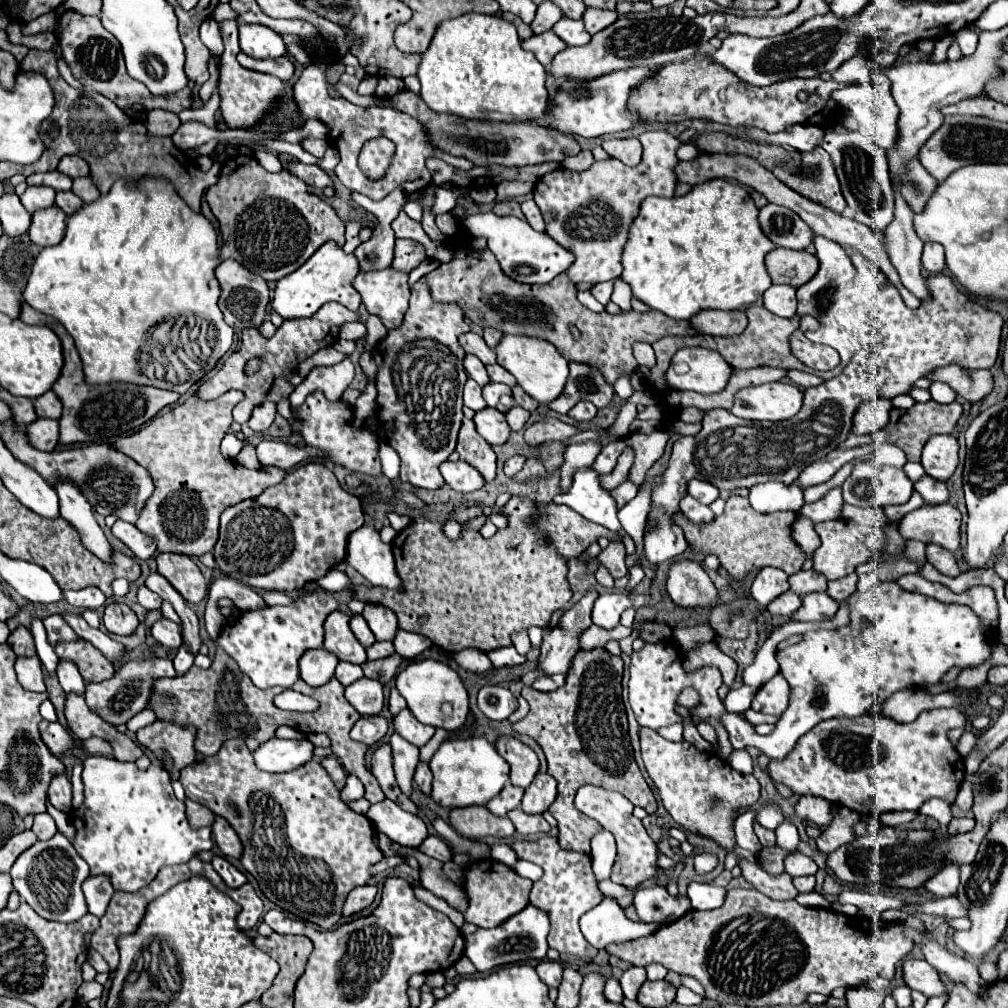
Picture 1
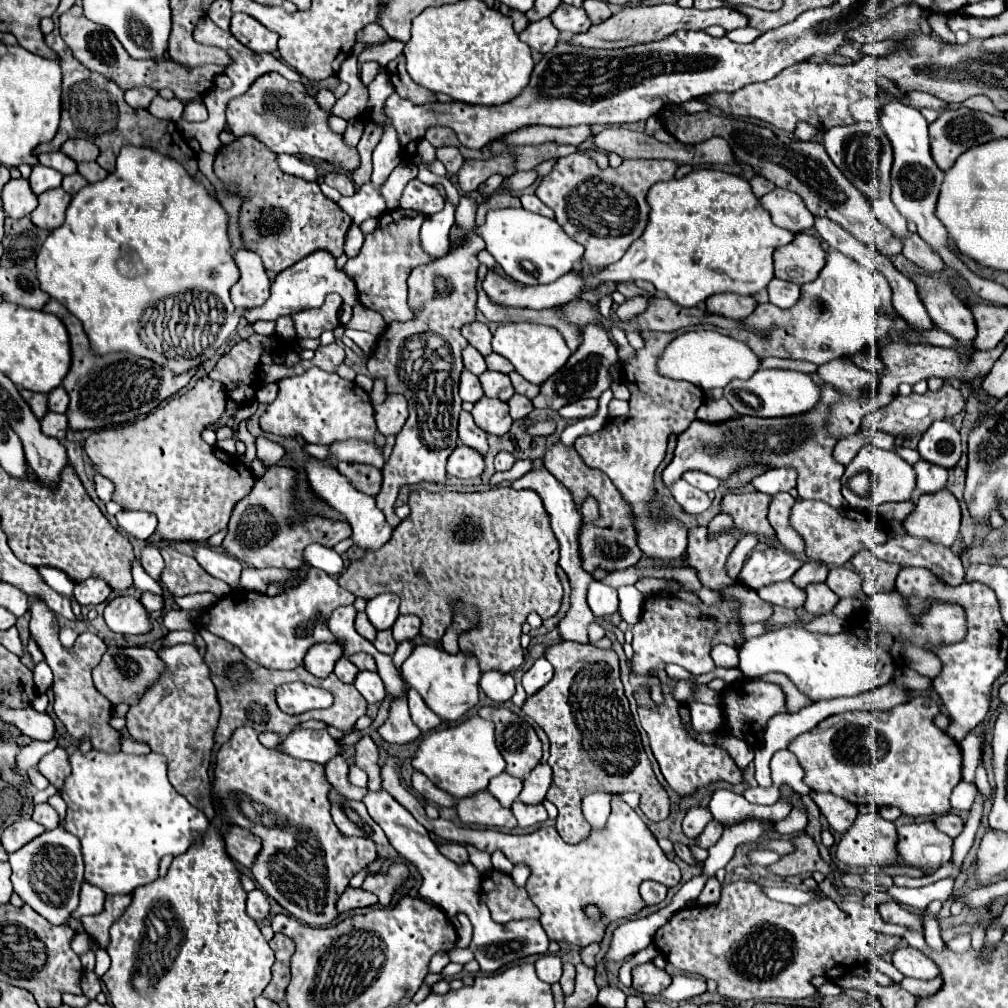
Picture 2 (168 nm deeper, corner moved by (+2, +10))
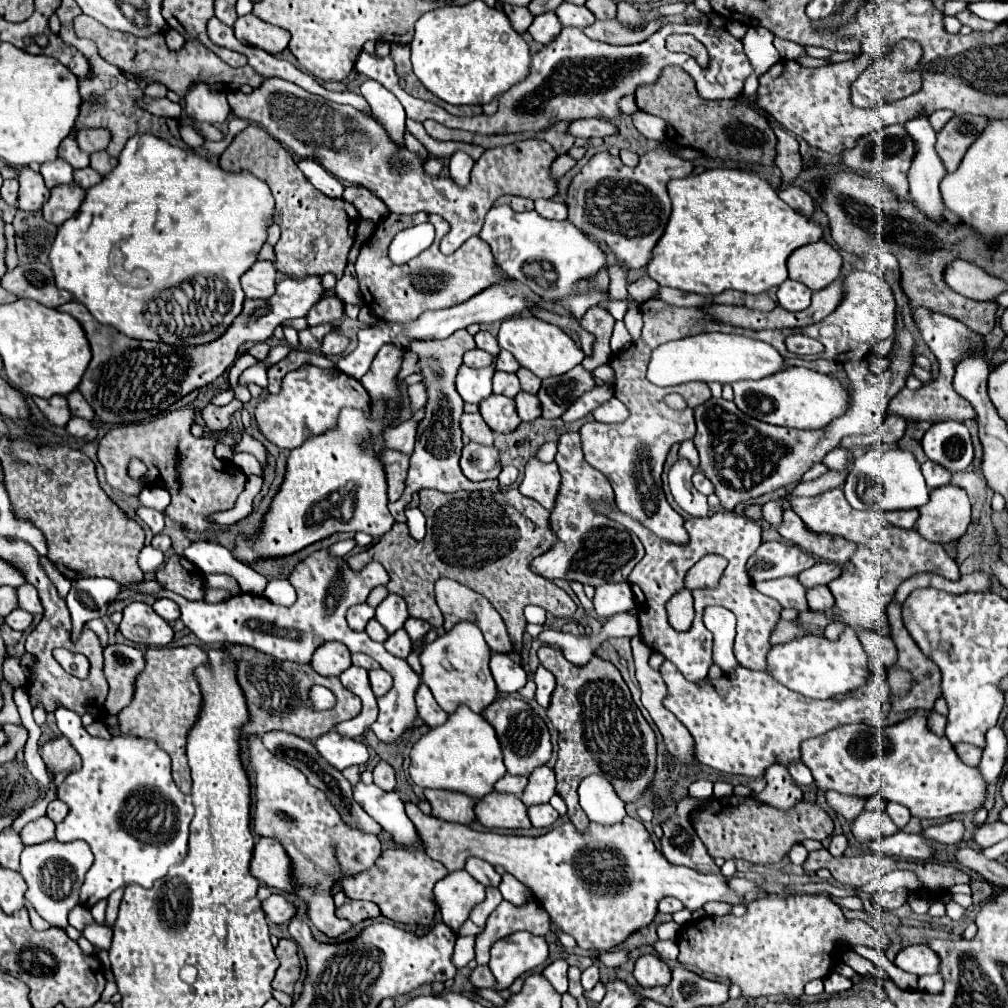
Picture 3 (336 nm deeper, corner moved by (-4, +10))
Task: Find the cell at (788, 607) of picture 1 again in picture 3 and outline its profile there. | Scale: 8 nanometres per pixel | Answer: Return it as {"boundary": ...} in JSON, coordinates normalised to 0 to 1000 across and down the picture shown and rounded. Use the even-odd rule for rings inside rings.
{"boundary":[[[790,571],[770,573],[770,575],[760,575],[760,577],[750,577],[750,583],[756,589],[772,595],[776,603],[788,603],[792,607],[800,607],[802,605],[800,583],[792,577]]]}

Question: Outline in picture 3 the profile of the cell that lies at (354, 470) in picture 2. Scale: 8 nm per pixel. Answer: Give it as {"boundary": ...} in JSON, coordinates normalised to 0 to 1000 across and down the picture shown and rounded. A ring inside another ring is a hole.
{"boundary":[[[383,446],[379,450],[379,458],[383,462],[383,472],[385,472],[385,494],[387,494],[387,498],[391,498],[399,492],[399,488],[403,484],[407,450],[399,450],[395,446]]]}

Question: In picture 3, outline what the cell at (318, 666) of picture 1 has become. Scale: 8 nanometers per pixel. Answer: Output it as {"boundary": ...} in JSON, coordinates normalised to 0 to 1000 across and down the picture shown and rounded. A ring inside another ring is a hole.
{"boundary":[[[339,637],[319,639],[319,645],[313,645],[310,653],[310,663],[319,671],[337,671],[347,661],[347,645]]]}

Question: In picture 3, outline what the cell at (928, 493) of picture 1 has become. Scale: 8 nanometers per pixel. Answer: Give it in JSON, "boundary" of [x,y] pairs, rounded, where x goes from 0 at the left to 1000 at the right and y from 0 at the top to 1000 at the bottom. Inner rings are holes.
{"boundary":[[[923,456],[915,460],[915,470],[917,470],[919,480],[921,480],[923,486],[942,480],[942,474],[944,474],[944,470],[937,462],[931,462],[929,458],[923,458]]]}

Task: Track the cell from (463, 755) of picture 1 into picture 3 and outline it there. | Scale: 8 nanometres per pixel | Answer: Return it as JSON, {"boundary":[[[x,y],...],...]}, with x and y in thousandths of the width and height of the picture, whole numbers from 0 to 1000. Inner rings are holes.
{"boundary":[[[454,700],[452,706],[444,710],[444,714],[437,720],[427,722],[407,744],[407,772],[411,778],[419,782],[437,782],[437,784],[448,784],[458,786],[468,792],[478,792],[482,786],[488,786],[488,780],[502,768],[502,760],[498,756],[498,742],[492,732],[490,722],[472,706],[468,706],[464,700]]]}

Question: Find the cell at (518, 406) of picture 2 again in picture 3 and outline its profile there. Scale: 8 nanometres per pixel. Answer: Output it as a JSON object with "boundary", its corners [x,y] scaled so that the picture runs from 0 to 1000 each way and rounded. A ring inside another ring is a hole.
{"boundary":[[[514,389],[514,393],[510,397],[512,397],[512,403],[514,403],[514,413],[520,419],[532,417],[536,413],[536,397],[534,397],[534,393],[524,391],[524,389]]]}

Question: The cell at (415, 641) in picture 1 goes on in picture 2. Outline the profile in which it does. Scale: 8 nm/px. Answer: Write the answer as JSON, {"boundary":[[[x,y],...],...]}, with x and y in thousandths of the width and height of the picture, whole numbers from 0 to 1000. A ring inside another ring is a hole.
{"boundary":[[[395,611],[389,621],[391,635],[397,639],[401,635],[411,635],[417,629],[417,613],[415,611]]]}

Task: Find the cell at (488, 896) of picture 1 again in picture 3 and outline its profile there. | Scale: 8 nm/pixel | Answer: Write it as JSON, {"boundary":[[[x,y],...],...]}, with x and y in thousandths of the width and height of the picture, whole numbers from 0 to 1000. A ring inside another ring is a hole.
{"boundary":[[[498,893],[494,901],[484,909],[480,925],[472,931],[472,954],[478,958],[484,956],[488,937],[516,923],[532,929],[544,927],[546,911],[542,903],[538,903],[538,899],[534,899],[534,895],[530,893],[526,893],[522,899],[510,899]]]}

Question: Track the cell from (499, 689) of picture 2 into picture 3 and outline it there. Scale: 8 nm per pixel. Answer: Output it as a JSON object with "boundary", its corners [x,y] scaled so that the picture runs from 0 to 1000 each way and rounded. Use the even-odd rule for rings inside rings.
{"boundary":[[[488,649],[486,665],[488,665],[488,671],[492,675],[494,685],[500,687],[500,688],[514,687],[522,679],[522,675],[524,675],[524,671],[518,665],[518,661],[514,657],[510,657],[502,649]]]}

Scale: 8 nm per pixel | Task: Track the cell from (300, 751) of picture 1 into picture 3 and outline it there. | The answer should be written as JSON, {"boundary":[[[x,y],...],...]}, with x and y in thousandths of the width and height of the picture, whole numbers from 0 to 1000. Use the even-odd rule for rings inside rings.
{"boundary":[[[325,726],[317,732],[313,732],[312,740],[319,748],[319,752],[323,752],[335,764],[341,764],[349,758],[355,758],[355,760],[363,758],[367,752],[365,742],[359,736],[339,730],[335,726]]]}

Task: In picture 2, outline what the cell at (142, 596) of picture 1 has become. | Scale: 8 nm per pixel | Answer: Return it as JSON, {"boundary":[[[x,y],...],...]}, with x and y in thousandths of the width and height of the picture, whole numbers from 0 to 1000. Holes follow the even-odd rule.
{"boundary":[[[143,587],[143,589],[141,589],[141,593],[139,593],[139,597],[143,599],[143,603],[145,603],[147,607],[161,605],[161,601],[163,601],[163,595],[161,595],[161,591],[157,591],[157,589],[151,589],[151,587]]]}

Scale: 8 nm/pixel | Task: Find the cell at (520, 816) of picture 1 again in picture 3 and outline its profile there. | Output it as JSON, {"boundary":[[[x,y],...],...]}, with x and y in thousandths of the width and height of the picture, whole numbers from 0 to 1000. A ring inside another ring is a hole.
{"boundary":[[[534,798],[534,800],[524,802],[524,810],[526,810],[528,819],[536,821],[536,819],[548,819],[556,808],[546,798]]]}

